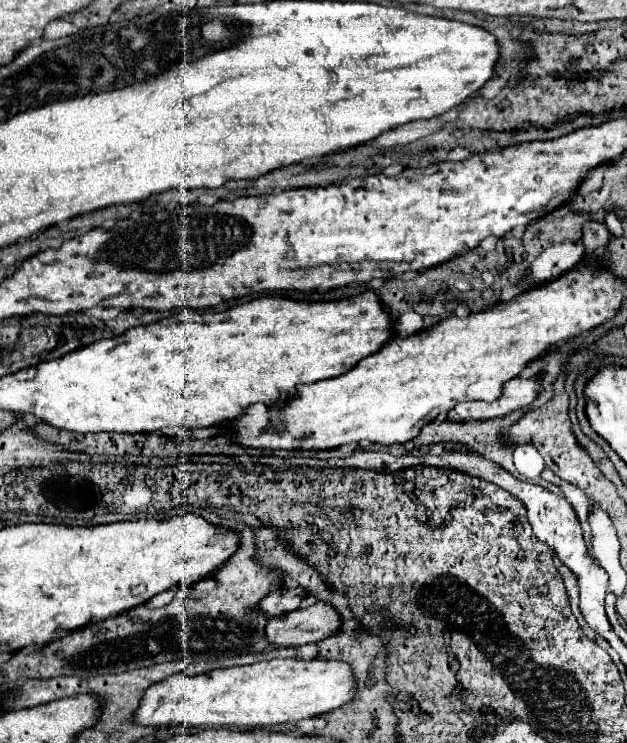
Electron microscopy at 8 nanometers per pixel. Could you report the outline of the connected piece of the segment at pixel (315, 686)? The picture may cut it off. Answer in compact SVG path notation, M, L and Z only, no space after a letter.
M273 659L259 661L253 665L239 665L227 669L215 669L205 675L189 677L185 673L171 675L163 683L145 691L145 697L135 711L135 723L141 725L189 725L189 727L271 727L283 723L297 723L307 717L323 715L341 705L353 703L357 699L357 679L351 671L351 665L345 661L327 661L327 659Z

